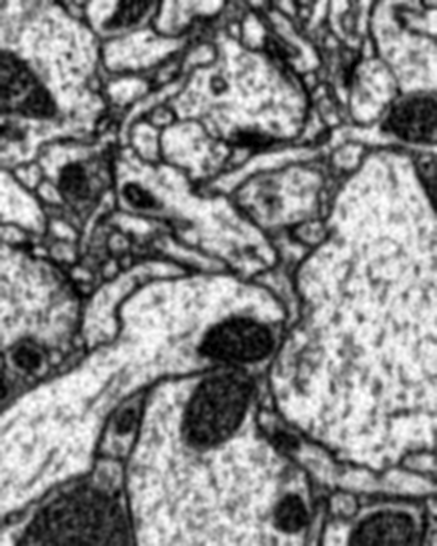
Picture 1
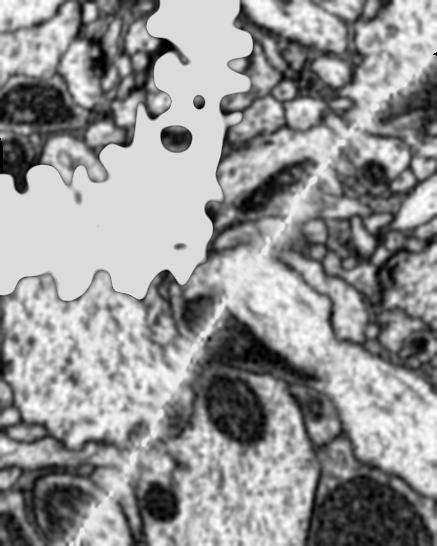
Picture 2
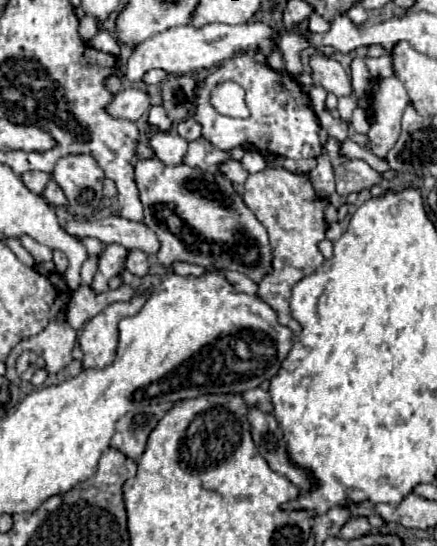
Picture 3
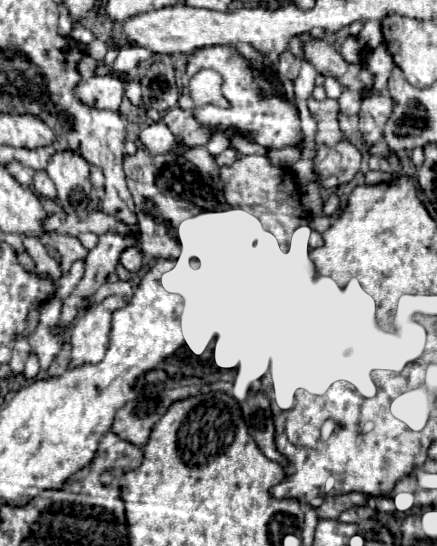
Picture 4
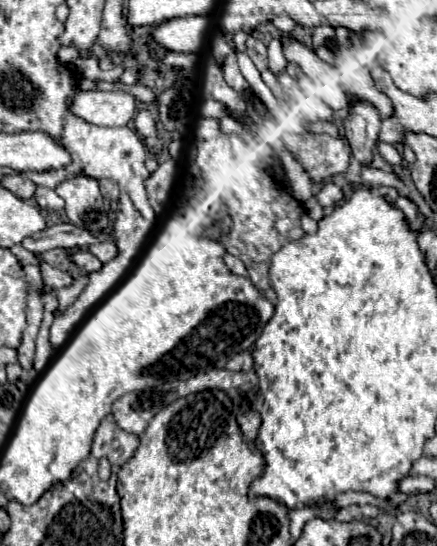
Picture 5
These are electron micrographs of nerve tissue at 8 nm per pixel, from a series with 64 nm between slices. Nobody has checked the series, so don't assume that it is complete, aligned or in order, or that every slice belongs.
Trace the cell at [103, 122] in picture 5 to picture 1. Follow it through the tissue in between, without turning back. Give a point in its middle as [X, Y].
[123, 90]

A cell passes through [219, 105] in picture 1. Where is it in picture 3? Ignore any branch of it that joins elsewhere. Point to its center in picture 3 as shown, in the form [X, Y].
[280, 123]

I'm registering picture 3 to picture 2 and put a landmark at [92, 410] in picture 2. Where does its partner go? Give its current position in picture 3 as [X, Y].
[368, 460]

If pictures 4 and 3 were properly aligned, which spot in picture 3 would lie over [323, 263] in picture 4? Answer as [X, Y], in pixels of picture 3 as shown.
[336, 276]

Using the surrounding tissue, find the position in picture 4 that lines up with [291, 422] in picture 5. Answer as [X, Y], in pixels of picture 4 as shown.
[300, 433]

